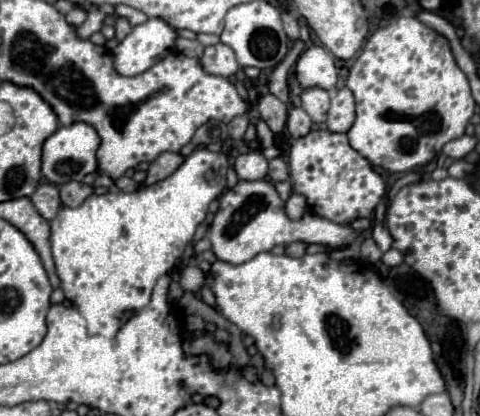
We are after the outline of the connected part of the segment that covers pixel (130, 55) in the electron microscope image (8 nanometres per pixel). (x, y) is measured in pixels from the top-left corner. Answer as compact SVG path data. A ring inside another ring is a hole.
M147 19L115 47L115 71L119 75L139 75L155 61L175 49L177 33L161 19Z

